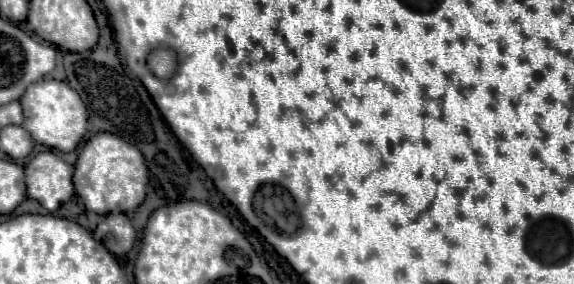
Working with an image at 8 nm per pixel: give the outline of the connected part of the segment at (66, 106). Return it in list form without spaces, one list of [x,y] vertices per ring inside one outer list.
[[[56,79],[32,83],[22,95],[20,103],[24,107],[22,127],[26,127],[26,131],[32,135],[36,143],[68,153],[68,151],[74,151],[76,145],[82,141],[88,127],[88,111],[80,95],[68,83],[56,81]]]

